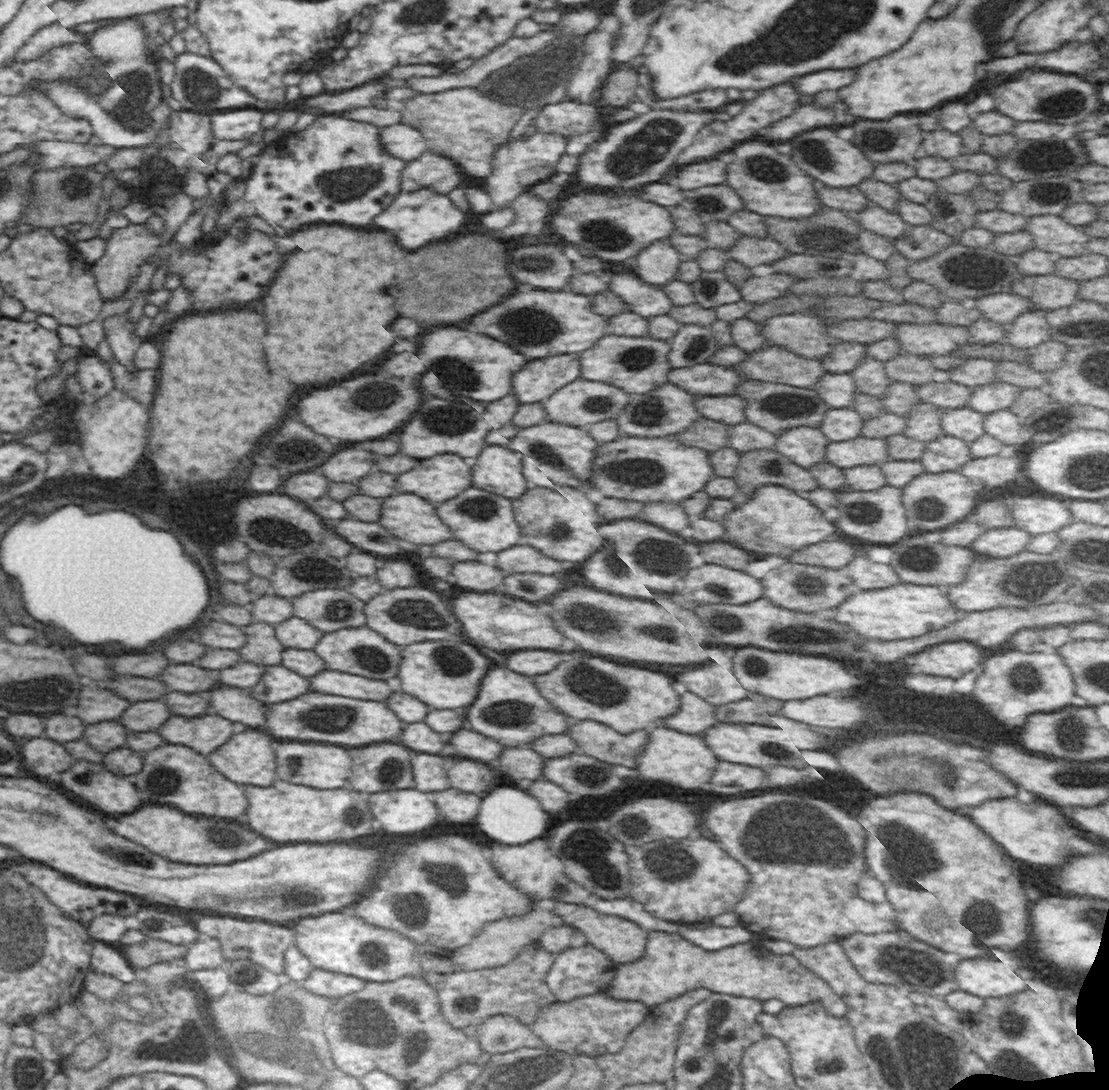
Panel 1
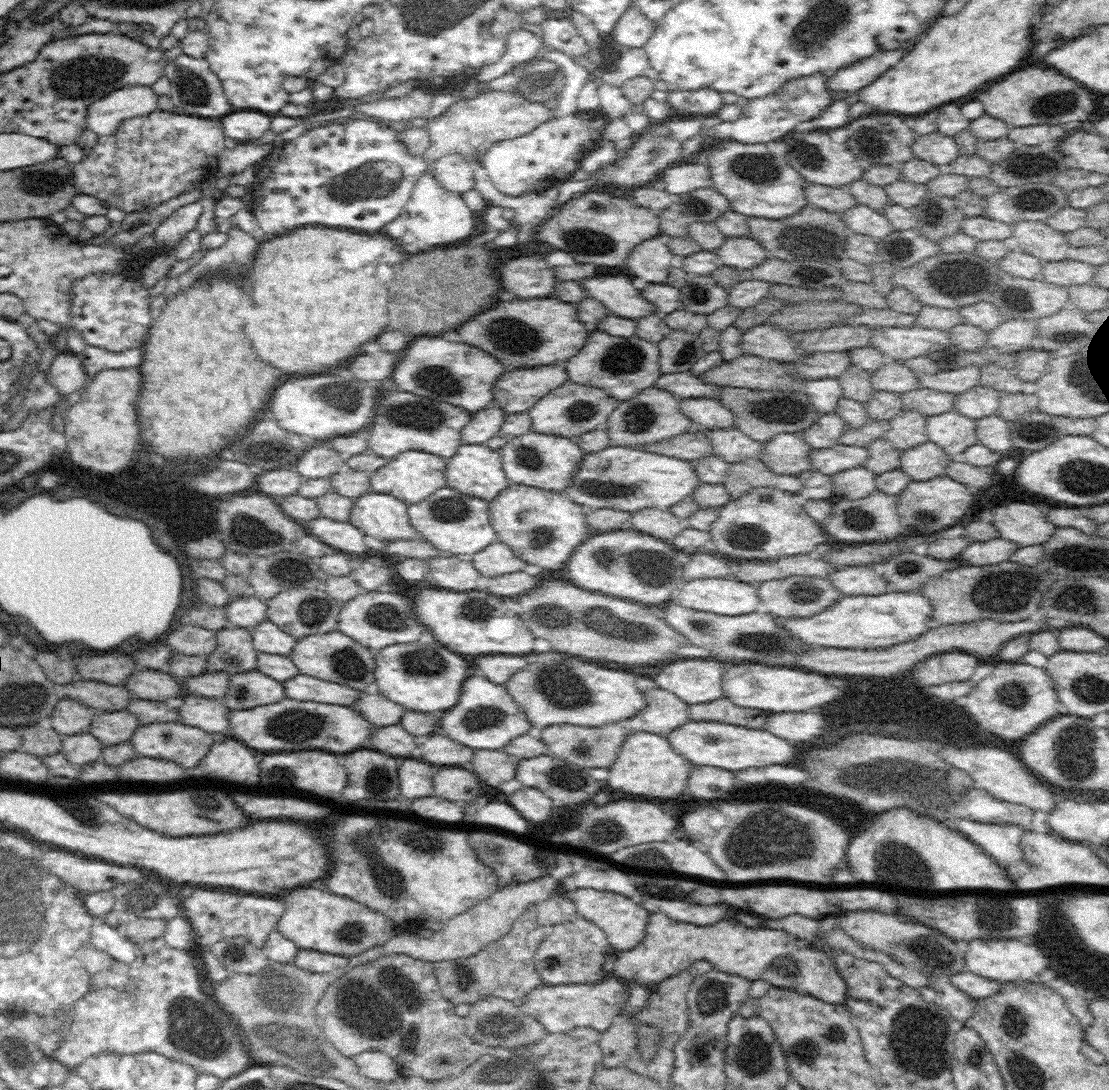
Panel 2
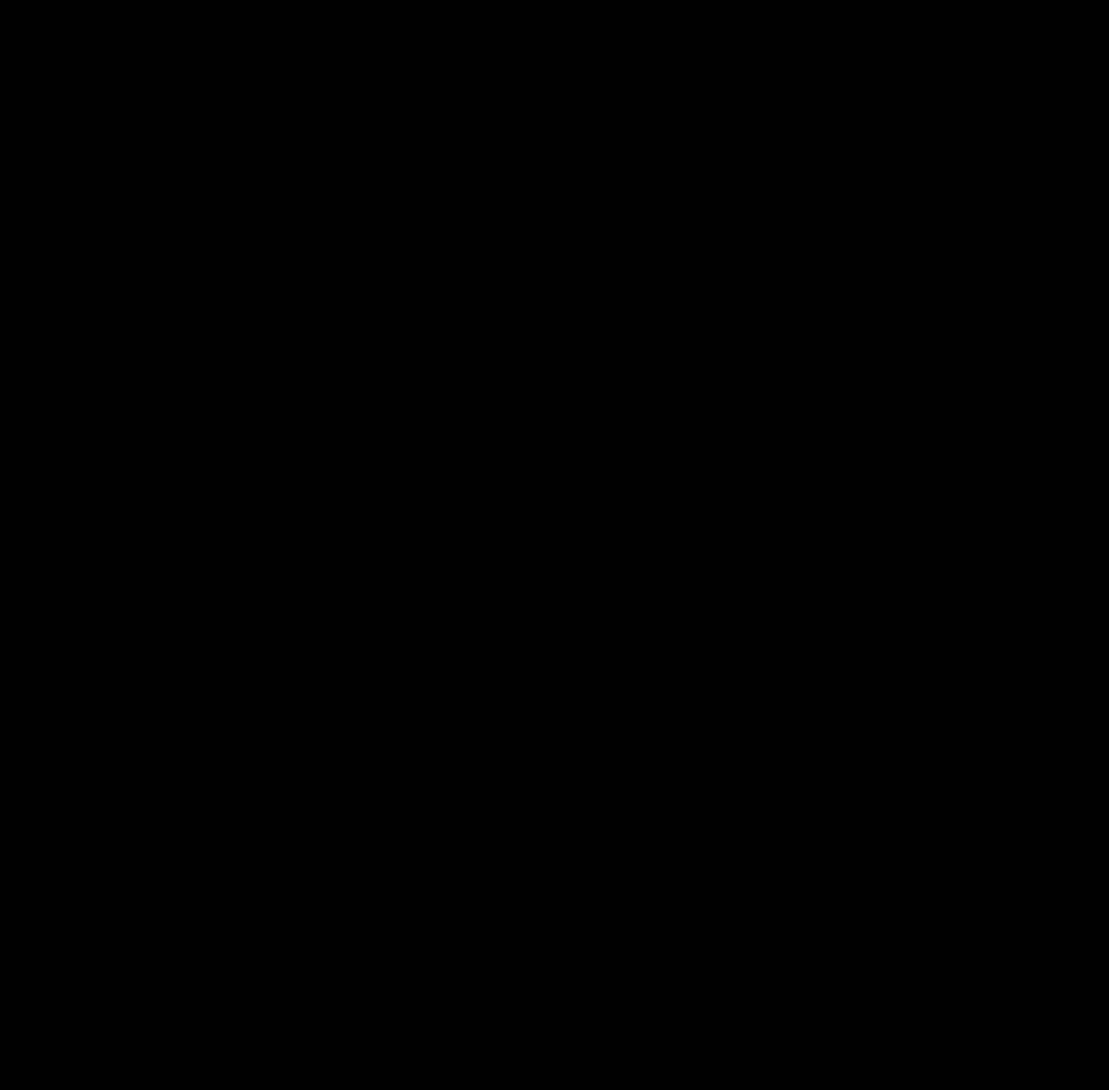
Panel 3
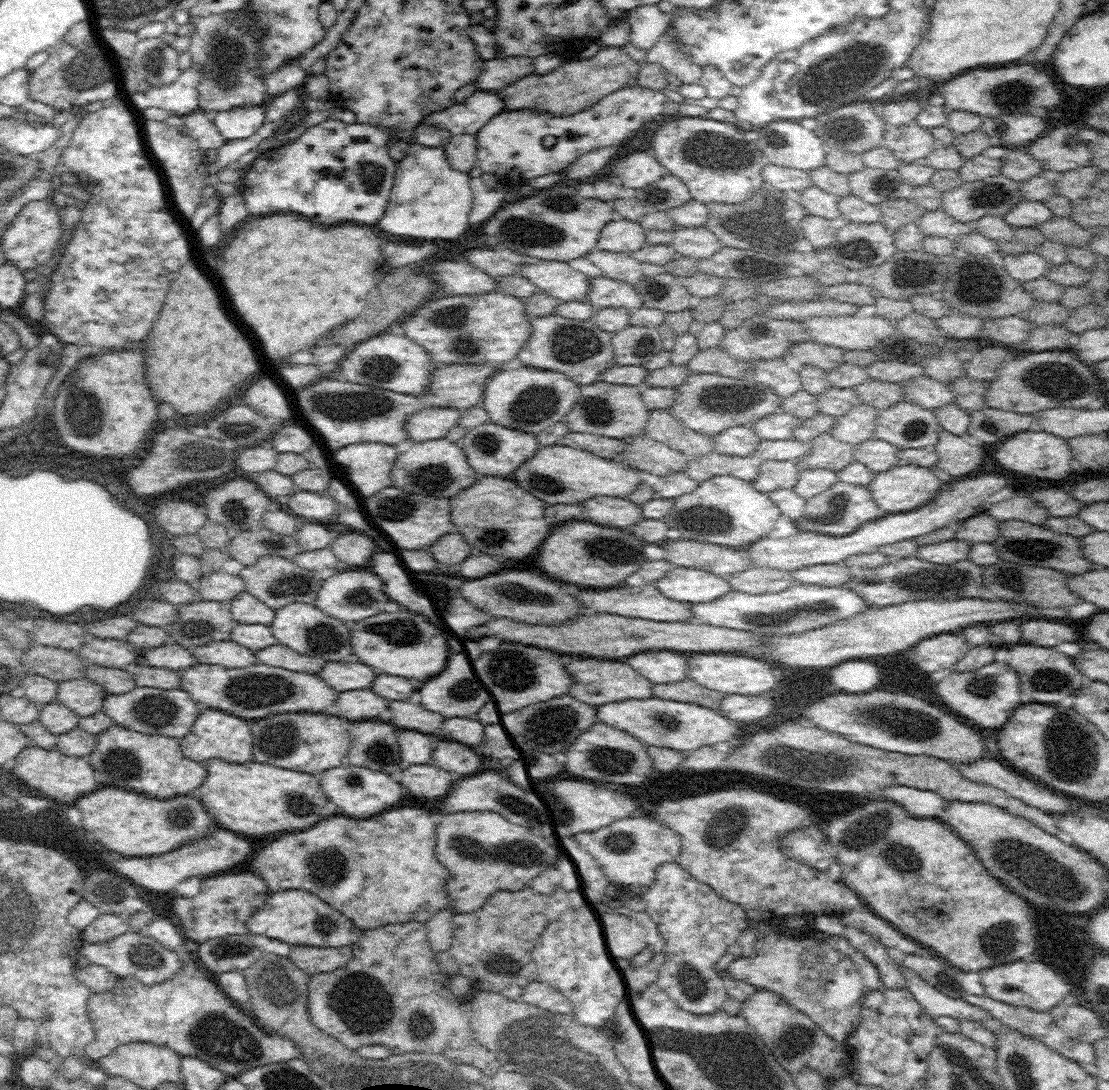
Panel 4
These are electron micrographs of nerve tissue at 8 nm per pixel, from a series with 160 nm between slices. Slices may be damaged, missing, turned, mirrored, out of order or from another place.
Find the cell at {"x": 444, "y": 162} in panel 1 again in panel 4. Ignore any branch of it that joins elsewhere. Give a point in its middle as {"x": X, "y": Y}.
{"x": 461, "y": 152}

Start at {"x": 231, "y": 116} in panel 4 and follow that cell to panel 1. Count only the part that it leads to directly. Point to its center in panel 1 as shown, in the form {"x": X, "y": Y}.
{"x": 235, "y": 126}

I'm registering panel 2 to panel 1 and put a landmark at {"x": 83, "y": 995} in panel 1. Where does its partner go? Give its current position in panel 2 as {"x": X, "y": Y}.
{"x": 78, "y": 981}

